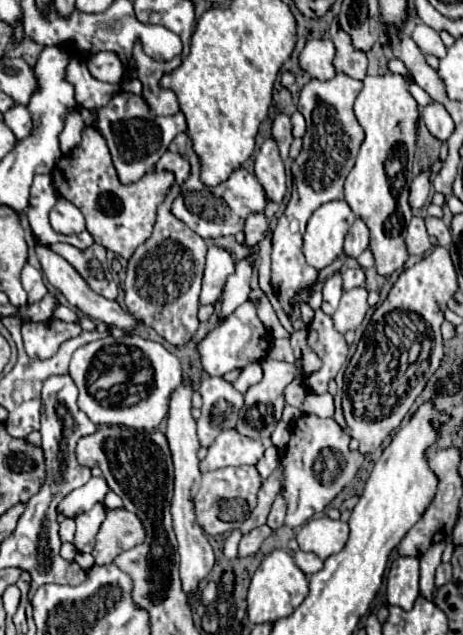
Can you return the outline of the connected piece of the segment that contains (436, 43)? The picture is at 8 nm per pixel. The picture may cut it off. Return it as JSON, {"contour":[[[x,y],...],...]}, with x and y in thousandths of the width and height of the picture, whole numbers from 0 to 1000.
{"contour":[[[901,38],[892,44],[888,57],[914,85],[931,85],[940,91],[957,91],[957,85],[965,85],[965,76],[961,76],[948,50],[931,47],[922,38]]]}

